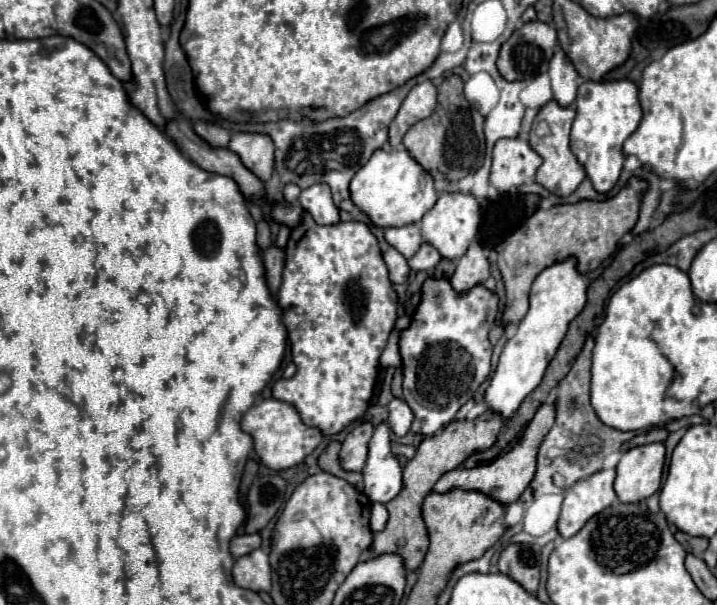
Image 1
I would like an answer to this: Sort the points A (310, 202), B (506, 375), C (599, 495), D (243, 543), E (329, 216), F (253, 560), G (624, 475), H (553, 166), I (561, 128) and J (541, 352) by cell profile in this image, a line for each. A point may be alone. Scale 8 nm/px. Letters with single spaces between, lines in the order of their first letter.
A E
B J
C
D
F
G
H I

